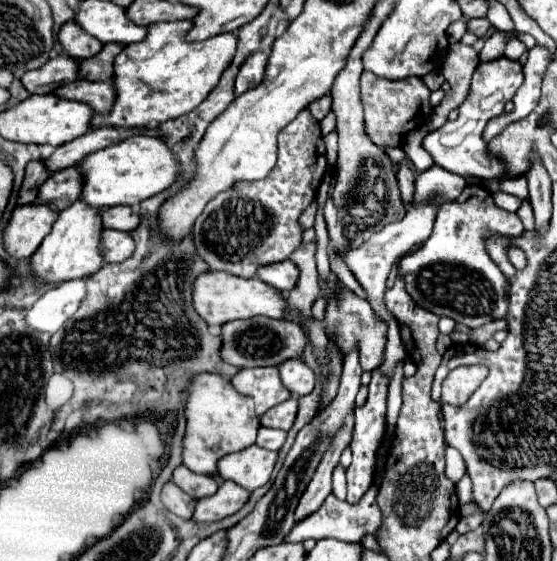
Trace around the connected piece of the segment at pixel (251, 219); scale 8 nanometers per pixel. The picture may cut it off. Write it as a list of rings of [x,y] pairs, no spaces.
[[[305,108],[279,132],[279,158],[273,172],[257,182],[235,182],[233,188],[217,194],[195,220],[193,234],[201,258],[211,270],[253,278],[257,268],[287,260],[303,240],[299,214],[317,194],[327,170],[325,144],[319,122]]]

